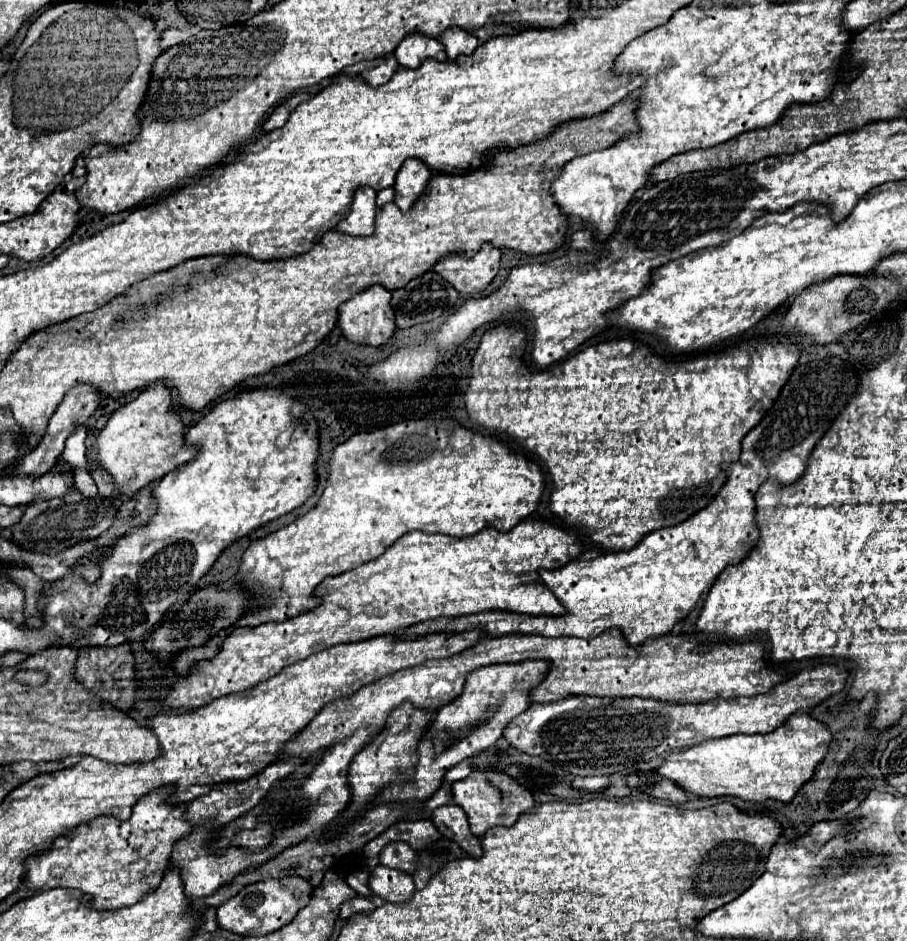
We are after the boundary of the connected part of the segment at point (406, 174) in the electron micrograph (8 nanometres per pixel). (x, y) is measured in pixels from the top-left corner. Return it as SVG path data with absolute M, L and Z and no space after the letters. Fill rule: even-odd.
M407 159L399 173L397 173L397 181L395 181L395 203L401 211L411 209L411 205L417 201L419 193L423 193L425 183L429 181L431 171L429 167L421 161L421 159Z

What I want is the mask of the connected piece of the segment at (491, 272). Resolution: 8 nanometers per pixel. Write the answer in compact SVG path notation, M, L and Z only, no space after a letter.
M483 245L479 253L471 259L463 259L459 255L443 257L433 271L447 279L459 293L471 295L487 289L487 285L495 279L499 271L501 251L493 245Z

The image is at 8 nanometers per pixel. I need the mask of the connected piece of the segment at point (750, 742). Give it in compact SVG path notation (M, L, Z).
M801 713L789 717L783 727L765 735L731 735L685 751L671 751L663 755L665 763L655 773L699 797L739 797L743 801L777 799L789 803L797 789L813 777L815 767L827 755L829 743L831 731L821 721Z

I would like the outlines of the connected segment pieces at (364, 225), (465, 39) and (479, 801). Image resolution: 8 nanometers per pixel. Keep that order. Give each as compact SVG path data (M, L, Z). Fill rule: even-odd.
M359 187L353 193L349 215L337 223L337 231L345 235L371 235L375 231L375 191L371 187Z
M459 27L447 29L439 39L441 39L441 43L445 45L447 57L449 57L451 61L455 61L459 55L471 55L471 53L477 49L477 45L479 45L477 37L473 37L471 33L463 31L463 29L459 29Z
M473 771L469 777L453 783L453 801L463 807L463 811L469 817L469 825L473 835L483 837L487 829L503 825L511 827L517 817L523 813L523 787L513 781L511 777L505 777L505 773L495 773L495 771Z

